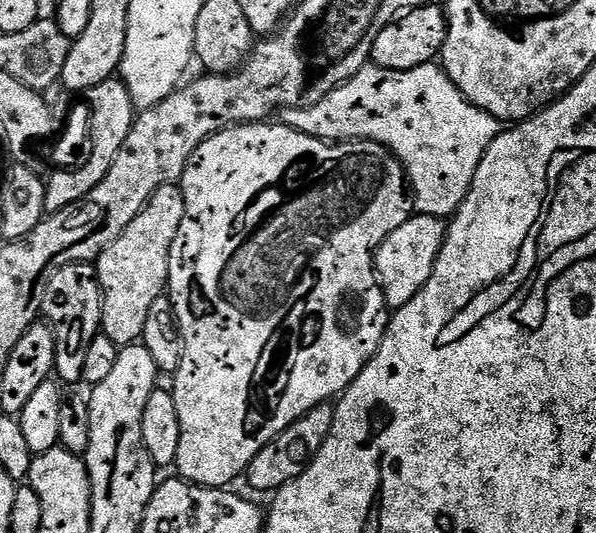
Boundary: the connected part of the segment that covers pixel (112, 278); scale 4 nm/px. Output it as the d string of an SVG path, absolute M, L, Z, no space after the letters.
M179 184L158 187L134 223L130 223L130 227L126 227L126 231L122 231L122 235L118 235L118 239L114 239L114 243L96 258L95 280L100 286L104 306L100 327L103 336L109 337L115 345L134 345L143 338L150 307L166 293L170 247L174 247L174 235L178 235L178 227L182 227L185 215L186 199Z

